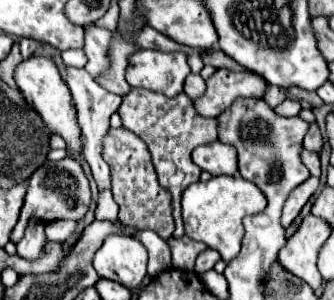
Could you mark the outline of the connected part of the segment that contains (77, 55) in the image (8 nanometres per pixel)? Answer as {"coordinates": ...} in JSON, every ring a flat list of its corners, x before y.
{"coordinates":[[68,49,68,51,62,51,62,61,64,61,64,65,84,67,88,59,84,57,84,49]]}

